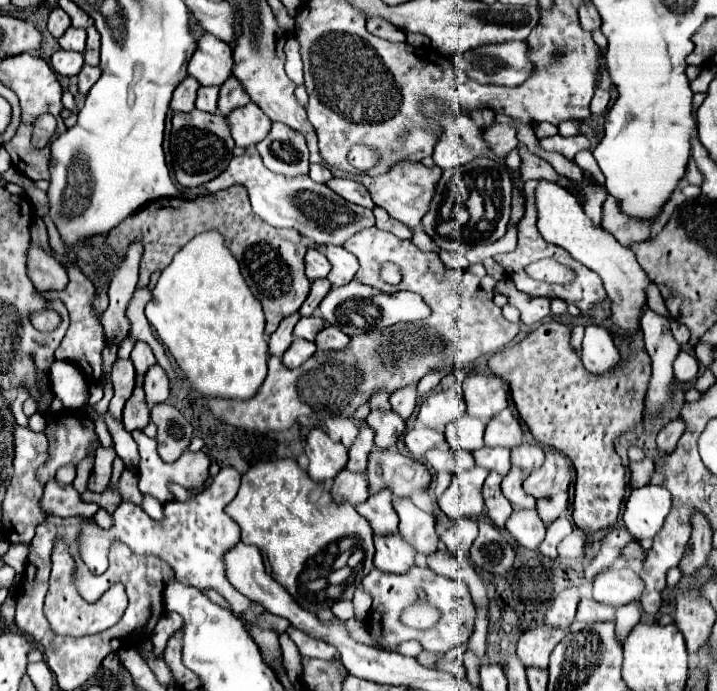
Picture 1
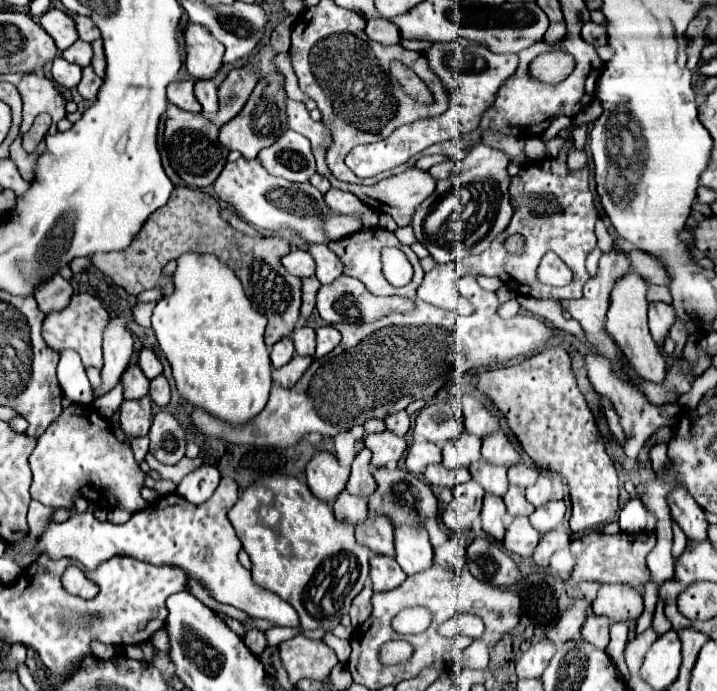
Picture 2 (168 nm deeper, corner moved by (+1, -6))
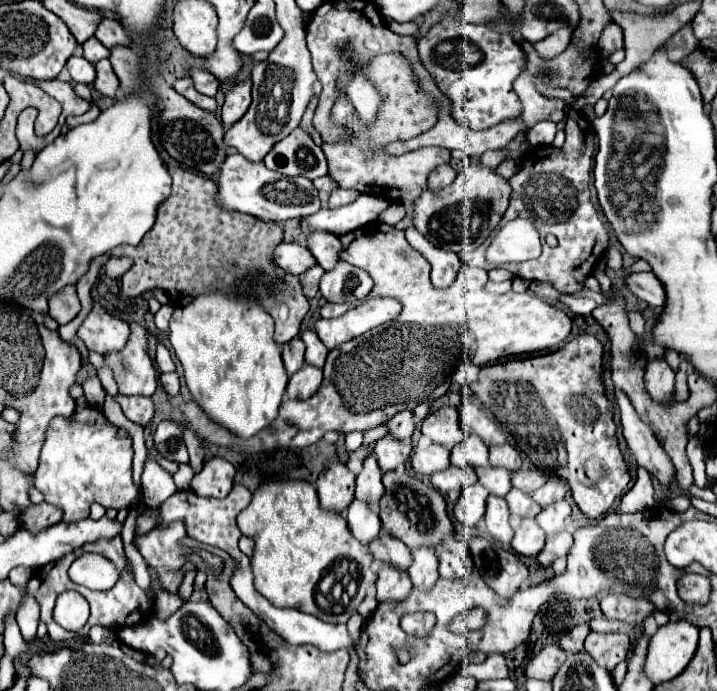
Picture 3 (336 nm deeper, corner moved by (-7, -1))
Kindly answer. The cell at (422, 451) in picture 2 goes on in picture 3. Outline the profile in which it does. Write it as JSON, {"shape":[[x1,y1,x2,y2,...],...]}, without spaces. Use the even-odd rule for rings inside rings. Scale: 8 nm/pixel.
{"shape":[[430,445,426,449,412,451,412,467,420,475,432,475,450,467,450,451,442,445]]}

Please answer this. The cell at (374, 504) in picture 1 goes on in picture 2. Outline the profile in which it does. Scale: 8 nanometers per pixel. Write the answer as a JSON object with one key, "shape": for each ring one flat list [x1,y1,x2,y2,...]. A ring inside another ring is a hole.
{"shape":[[374,514,368,516,366,522,356,528,356,540,368,546,374,554,394,556,392,522,388,522,388,518,376,518]]}

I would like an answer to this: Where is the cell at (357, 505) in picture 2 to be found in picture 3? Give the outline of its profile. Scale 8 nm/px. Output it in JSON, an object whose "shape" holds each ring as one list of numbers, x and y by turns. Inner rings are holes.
{"shape":[[354,499,348,505,346,521,352,535,364,545,368,545,380,533,380,525,382,525,376,509,372,509,368,503,358,501,358,499]]}

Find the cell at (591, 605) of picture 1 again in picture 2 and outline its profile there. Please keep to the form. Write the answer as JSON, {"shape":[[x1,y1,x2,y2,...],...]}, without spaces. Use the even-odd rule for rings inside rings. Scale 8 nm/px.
{"shape":[[590,616,586,620,586,624,582,626,582,638,596,646,598,650,606,650,610,638,608,638,608,626,610,626,610,620,608,618,600,618,600,616]]}

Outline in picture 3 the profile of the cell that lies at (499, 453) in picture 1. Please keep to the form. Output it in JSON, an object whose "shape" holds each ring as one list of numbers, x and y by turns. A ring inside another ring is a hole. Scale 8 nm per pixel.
{"shape":[[486,465,486,467,480,467,480,469,474,469,478,473,478,481,492,493,492,495,498,495,498,497,506,497,508,491,512,489,512,483,510,483,510,473,508,469,500,469,500,467,492,467,492,465]]}

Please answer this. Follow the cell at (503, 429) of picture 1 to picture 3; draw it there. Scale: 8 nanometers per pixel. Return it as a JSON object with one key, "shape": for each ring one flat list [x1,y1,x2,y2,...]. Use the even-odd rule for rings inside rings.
{"shape":[[510,443,492,445,490,447,490,463,496,467,504,467,508,471,516,471,522,465,522,457,520,457,520,451]]}

